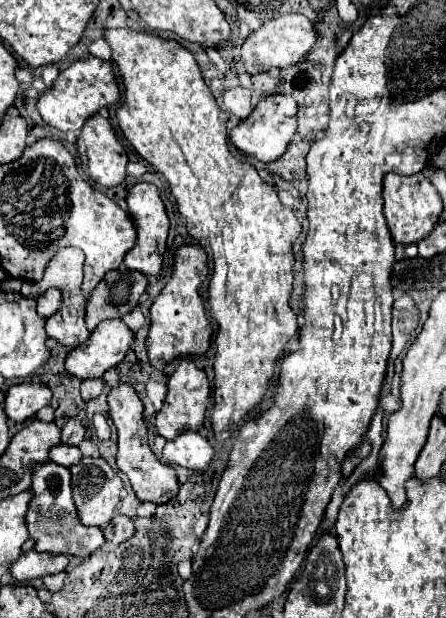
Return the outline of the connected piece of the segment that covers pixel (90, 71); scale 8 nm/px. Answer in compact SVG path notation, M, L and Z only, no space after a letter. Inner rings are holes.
M91 56L87 60L79 60L73 66L69 66L67 70L63 70L59 74L55 86L39 98L37 110L49 126L67 132L67 130L81 130L83 124L89 120L89 116L93 116L95 112L99 112L115 102L119 102L119 86L115 82L111 62Z

